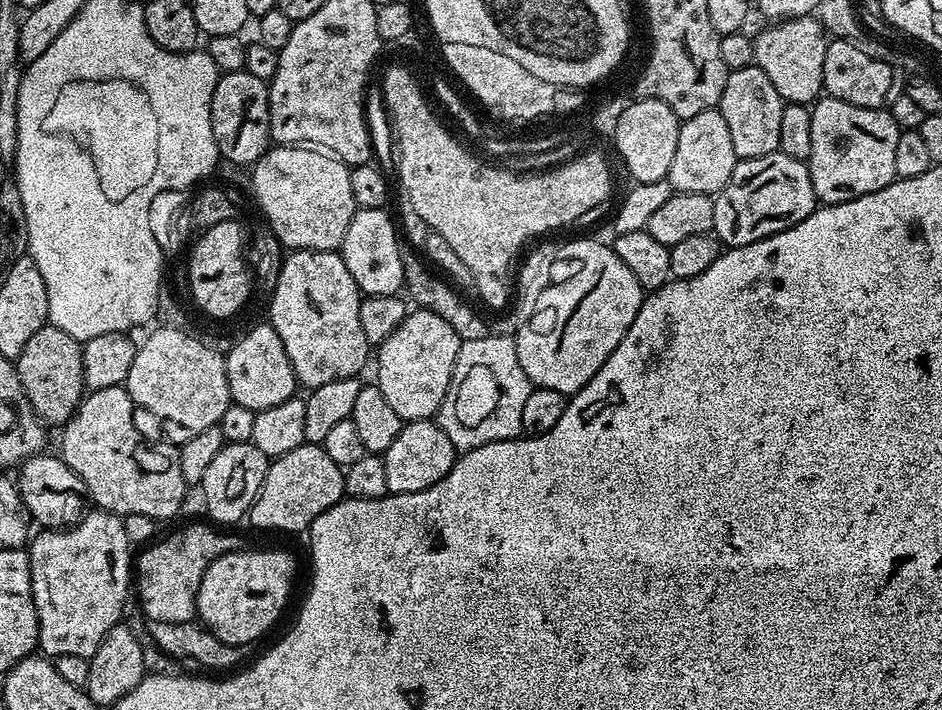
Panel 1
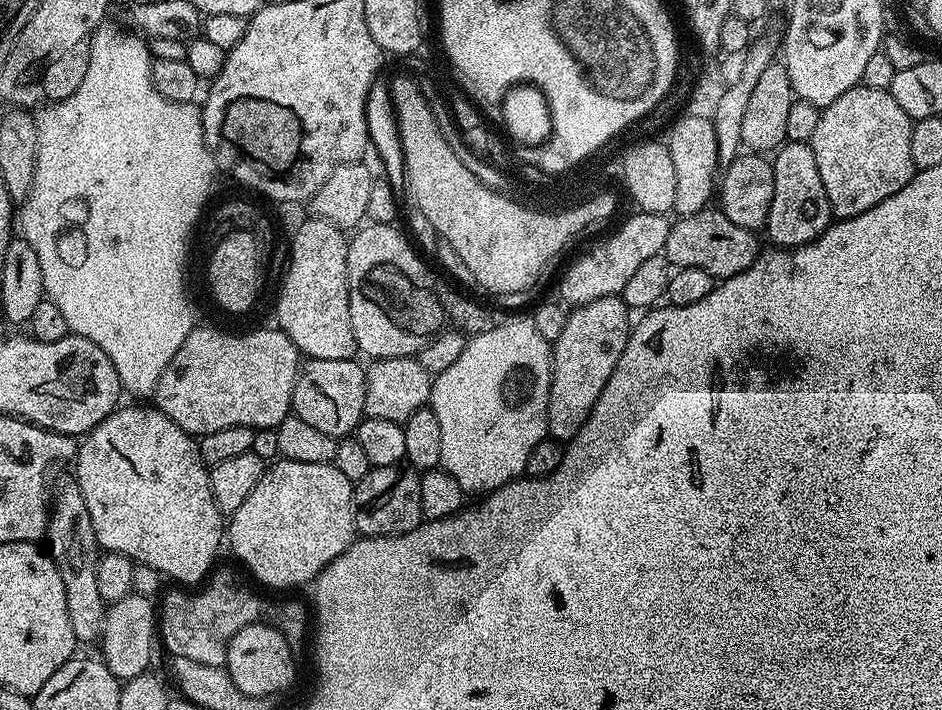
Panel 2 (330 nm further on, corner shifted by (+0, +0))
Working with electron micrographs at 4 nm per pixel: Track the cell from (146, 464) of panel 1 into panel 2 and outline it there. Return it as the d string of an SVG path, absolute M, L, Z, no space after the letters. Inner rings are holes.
M149 406L149 408L124 407L117 407L115 412L109 414L100 425L87 433L79 441L76 449L76 459L74 461L76 477L74 477L74 483L79 488L82 498L86 502L86 510L90 510L90 522L94 522L96 543L104 552L117 552L127 556L129 560L135 563L145 564L154 570L158 570L161 577L168 579L169 576L170 579L176 580L172 582L175 582L177 585L199 585L213 571L214 565L212 563L216 560L216 551L219 550L220 544L222 548L222 541L226 536L226 520L220 508L214 502L214 494L210 486L209 465L205 464L203 458L201 458L200 445L194 437L186 430L182 430L182 426L170 422L170 418L166 418L166 414L162 414L159 408L155 406Z

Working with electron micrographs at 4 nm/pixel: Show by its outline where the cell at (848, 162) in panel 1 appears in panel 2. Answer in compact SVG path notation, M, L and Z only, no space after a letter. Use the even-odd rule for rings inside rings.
M857 86L822 109L810 143L836 220L854 218L870 210L870 206L878 206L878 202L890 198L890 194L898 194L898 190L912 180L910 134L913 123L887 88L874 90Z

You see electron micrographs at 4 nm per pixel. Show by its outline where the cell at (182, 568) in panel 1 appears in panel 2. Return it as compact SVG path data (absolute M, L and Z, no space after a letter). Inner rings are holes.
M228 568L222 569L221 572L213 571L207 577L206 583L195 590L185 590L180 586L173 587L173 589L173 592L165 591L159 601L161 604L158 604L158 640L161 645L164 643L165 650L170 654L169 657L190 658L194 662L202 662L202 666L221 666L227 661L228 643L234 638L234 634L238 634L242 626L251 624L269 624L272 628L278 629L293 650L300 650L304 639L307 636L309 639L309 609L307 612L296 600L288 600L283 604L280 600L267 600L266 597L251 592Z

